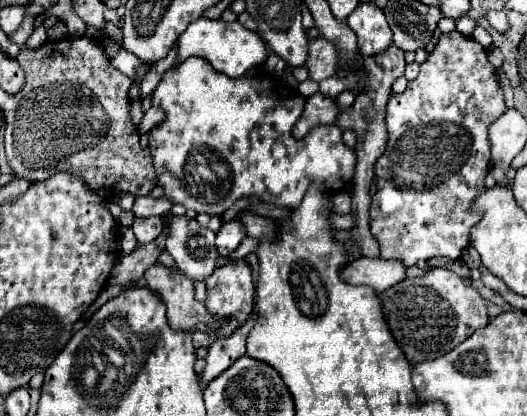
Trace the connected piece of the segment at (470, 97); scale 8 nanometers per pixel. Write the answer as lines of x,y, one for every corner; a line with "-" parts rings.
452,31
452,33
444,33
440,35
438,45
434,47
434,51
428,55
428,59
420,65
420,73
414,81
408,83
406,91
402,95
392,95
388,101
388,109
386,109
386,125
388,125
388,145
384,155
376,161
376,177
378,177
378,191
372,197
372,205
370,205
370,233
372,237
380,243
382,249
382,257
384,259
400,259
406,267
416,265
418,259
430,259
436,255
444,255
448,259
460,259
462,253
466,251
468,243
470,243
470,229
480,221
480,213
472,211
472,203
476,201
476,197
486,189
484,179
488,173
488,165
490,165
490,143
488,143
488,127
492,121
496,121
498,117
504,115
506,111
506,103
504,103
504,91
500,89
498,83
498,73
496,67
488,61
488,51
476,43
474,39

